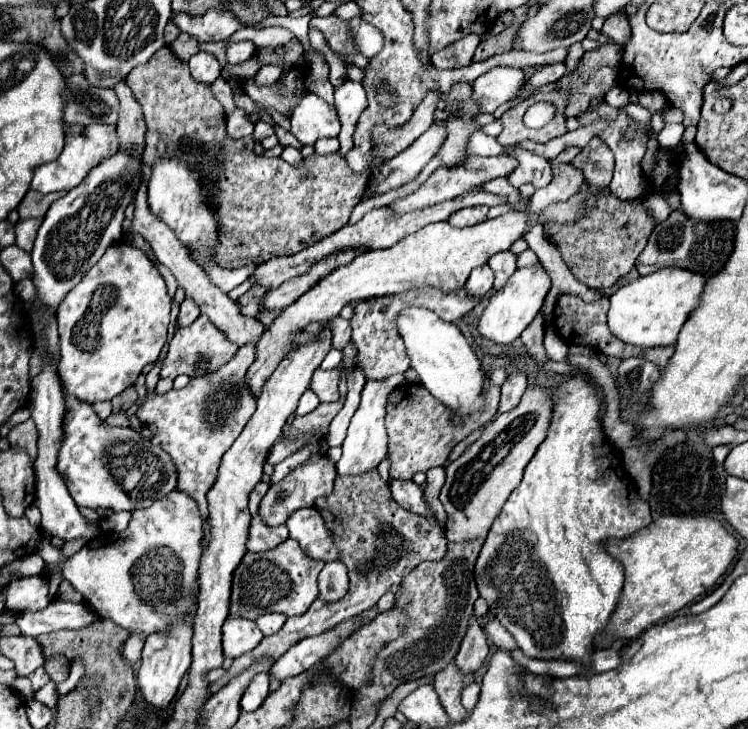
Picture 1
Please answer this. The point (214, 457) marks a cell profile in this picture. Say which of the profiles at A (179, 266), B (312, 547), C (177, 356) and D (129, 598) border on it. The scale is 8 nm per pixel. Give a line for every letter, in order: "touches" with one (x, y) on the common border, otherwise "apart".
A: touches (247, 344)
B: apart
C: touches (217, 368)
D: touches (194, 500)

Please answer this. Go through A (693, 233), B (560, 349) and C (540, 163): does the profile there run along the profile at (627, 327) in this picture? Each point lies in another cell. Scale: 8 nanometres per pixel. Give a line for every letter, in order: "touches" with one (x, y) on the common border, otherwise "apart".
A: touches (677, 267)
B: apart
C: apart

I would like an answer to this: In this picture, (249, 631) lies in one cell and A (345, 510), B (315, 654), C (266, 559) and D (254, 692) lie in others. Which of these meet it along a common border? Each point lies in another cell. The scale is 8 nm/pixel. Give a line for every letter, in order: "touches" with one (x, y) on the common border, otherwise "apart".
A: touches (251, 650)
B: apart
C: touches (242, 617)
D: apart

